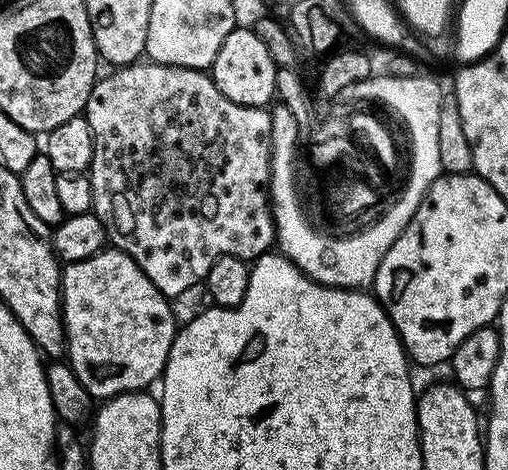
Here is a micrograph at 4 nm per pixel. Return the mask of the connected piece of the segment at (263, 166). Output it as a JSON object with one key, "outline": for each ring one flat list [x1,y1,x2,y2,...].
{"outline":[[135,62,113,69,111,76,103,75,94,81,94,89,84,109,88,126,94,135,94,157,90,163,88,179,90,179,90,204,93,214,100,218,106,231,107,241,117,251,128,254,144,270,144,274,167,298,182,296,189,288,203,283,208,270,212,270,212,262,221,256,235,256,247,262,271,251,276,244,274,231,274,214,270,206,270,135,272,122,270,112,265,107,253,108,232,102,216,86,213,75,197,68,181,68,171,64,153,62]]}

